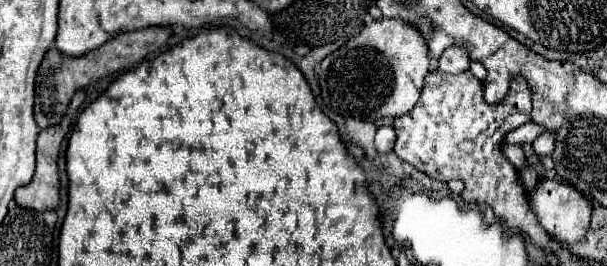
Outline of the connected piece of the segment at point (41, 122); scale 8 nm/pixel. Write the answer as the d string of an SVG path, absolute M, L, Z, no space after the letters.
M151 27L151 31L145 31L145 29L127 31L127 33L119 33L117 37L113 37L111 41L101 45L99 49L95 49L87 55L81 55L81 57L67 57L63 53L59 53L55 47L51 47L47 51L47 55L43 57L39 71L37 71L37 85L35 85L35 121L37 121L37 127L45 129L51 125L57 125L61 121L61 117L65 115L67 105L69 105L75 91L89 87L93 79L103 79L103 77L107 77L119 69L135 67L151 51L157 51L161 45L165 45L169 37L171 37L169 29L161 29L161 27Z

